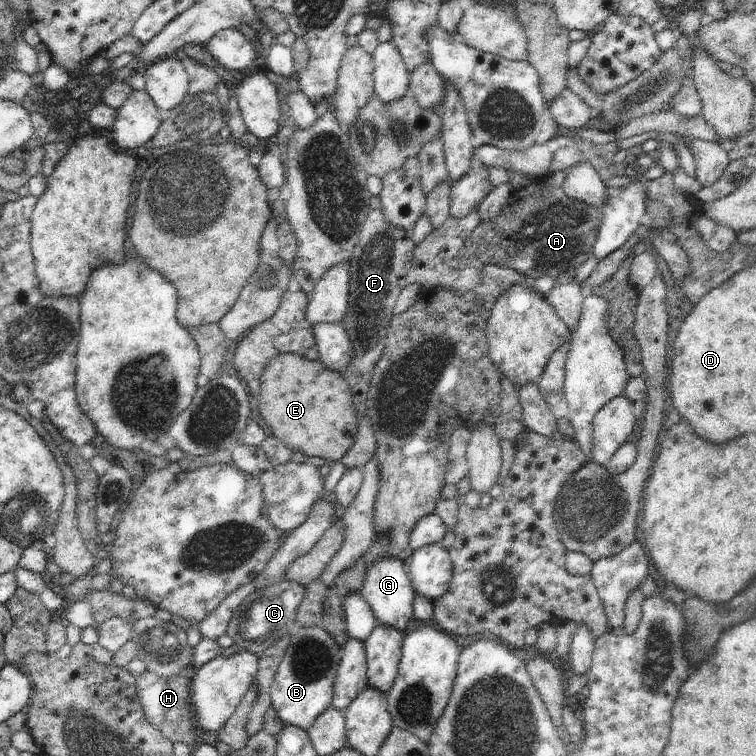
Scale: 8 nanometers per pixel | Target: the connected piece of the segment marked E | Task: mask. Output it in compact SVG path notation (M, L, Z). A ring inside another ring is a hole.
M282 353L264 368L256 399L260 415L285 446L293 452L334 463L341 460L355 442L360 417L352 398L350 386L340 372L298 354Z

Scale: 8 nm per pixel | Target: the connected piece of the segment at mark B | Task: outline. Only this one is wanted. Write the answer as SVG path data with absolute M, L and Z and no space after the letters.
M320 625L295 628L271 687L271 706L282 722L306 732L312 728L316 718L333 702L333 685L341 659L342 649Z

